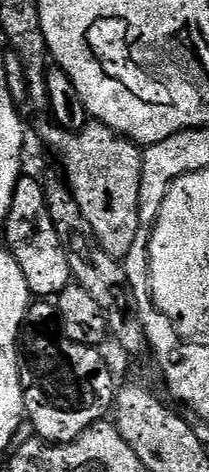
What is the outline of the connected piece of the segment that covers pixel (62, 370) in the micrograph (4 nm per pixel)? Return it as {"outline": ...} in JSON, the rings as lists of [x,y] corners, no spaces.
{"outline":[[[31,310],[26,314],[26,323],[22,325],[22,334],[20,337],[20,363],[22,366],[22,389],[26,392],[24,394],[24,402],[26,403],[26,415],[28,417],[28,424],[34,427],[33,435],[37,439],[44,440],[48,444],[70,444],[76,438],[80,438],[80,434],[84,434],[84,430],[88,430],[93,424],[105,421],[111,415],[112,409],[116,404],[116,383],[114,384],[114,376],[110,373],[110,368],[106,365],[106,360],[101,355],[103,354],[99,349],[89,348],[83,344],[72,342],[59,327],[59,318],[57,311],[50,310],[50,312],[38,312]]]}

